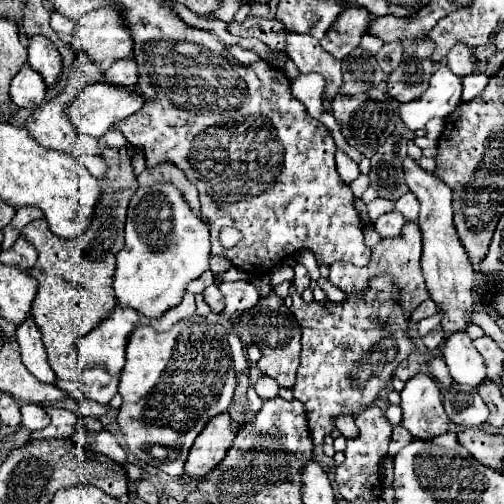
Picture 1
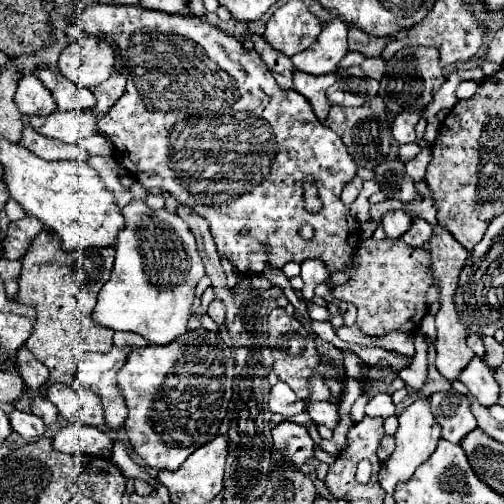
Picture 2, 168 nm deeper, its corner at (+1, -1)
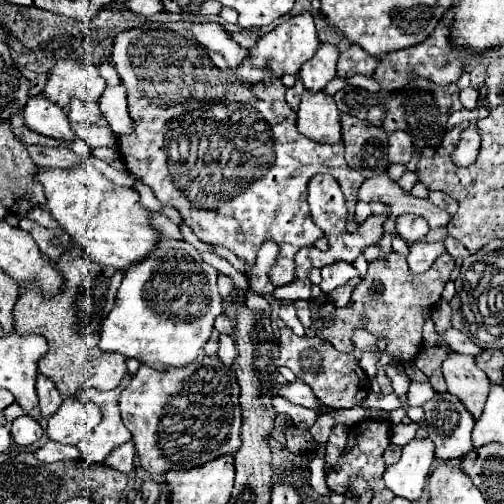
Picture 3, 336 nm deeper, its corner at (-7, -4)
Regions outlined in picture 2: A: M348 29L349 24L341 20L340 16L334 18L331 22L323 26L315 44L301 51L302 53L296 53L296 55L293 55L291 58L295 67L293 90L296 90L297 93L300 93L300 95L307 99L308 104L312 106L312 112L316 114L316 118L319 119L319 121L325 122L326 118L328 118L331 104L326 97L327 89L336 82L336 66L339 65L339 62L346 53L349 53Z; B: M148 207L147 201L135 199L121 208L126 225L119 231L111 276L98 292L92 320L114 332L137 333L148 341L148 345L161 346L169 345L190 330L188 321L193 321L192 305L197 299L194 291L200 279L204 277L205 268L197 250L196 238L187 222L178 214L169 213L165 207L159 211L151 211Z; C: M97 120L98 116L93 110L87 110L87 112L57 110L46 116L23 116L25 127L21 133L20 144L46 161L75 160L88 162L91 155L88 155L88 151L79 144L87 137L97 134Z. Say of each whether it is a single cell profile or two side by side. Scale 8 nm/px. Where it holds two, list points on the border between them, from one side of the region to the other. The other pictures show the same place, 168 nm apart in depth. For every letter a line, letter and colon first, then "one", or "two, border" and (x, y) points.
A: two, border (295, 71), (299, 70), (313, 75), (335, 72)
B: one
C: two, border (25, 124), (29, 124), (49, 138), (78, 144)

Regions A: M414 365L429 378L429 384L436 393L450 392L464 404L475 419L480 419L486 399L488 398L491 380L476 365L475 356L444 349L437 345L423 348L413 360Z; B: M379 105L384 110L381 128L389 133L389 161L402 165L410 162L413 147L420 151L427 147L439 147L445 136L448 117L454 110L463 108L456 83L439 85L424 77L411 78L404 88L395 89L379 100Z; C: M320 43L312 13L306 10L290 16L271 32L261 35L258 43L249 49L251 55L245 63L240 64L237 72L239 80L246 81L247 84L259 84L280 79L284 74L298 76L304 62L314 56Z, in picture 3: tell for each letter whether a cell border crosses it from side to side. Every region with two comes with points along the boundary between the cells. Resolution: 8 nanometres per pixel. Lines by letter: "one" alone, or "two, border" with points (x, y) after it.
A: two, border (450, 350), (440, 365), (440, 371), (447, 391)
B: two, border (389, 133), (395, 129), (404, 129), (411, 135), (413, 146)
C: one

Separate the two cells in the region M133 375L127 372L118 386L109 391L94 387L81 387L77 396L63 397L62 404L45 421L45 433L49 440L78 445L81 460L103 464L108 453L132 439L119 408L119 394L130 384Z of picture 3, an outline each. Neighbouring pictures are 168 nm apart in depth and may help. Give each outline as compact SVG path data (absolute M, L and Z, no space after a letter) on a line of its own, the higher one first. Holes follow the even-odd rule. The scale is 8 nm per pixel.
M127 372L118 386L109 391L94 387L81 387L77 397L83 402L94 402L102 411L103 420L78 445L81 460L93 464L103 464L108 453L132 439L119 408L119 394L130 384L133 375Z
M63 397L62 404L52 413L50 418L45 421L45 433L49 440L63 442L64 444L77 445L87 438L88 434L102 422L102 411L94 402L83 402L80 397Z

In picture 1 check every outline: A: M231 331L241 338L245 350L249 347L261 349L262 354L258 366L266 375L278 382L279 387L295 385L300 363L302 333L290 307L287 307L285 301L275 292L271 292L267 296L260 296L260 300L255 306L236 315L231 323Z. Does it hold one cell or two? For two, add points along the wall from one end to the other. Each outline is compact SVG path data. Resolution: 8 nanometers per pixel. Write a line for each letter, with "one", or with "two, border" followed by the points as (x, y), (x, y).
A: one

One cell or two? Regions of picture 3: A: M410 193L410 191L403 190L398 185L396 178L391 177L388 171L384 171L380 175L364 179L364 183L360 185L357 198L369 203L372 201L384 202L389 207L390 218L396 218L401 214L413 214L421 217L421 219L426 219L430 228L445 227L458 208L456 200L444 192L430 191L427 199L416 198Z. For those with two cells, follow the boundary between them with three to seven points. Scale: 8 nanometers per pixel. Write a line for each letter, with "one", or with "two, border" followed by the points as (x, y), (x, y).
A: two, border (427, 200), (434, 203), (450, 217)

